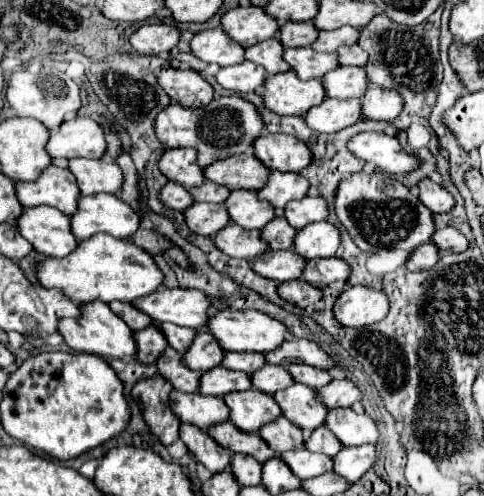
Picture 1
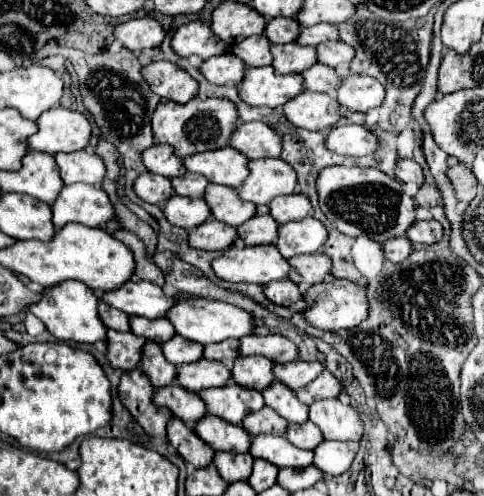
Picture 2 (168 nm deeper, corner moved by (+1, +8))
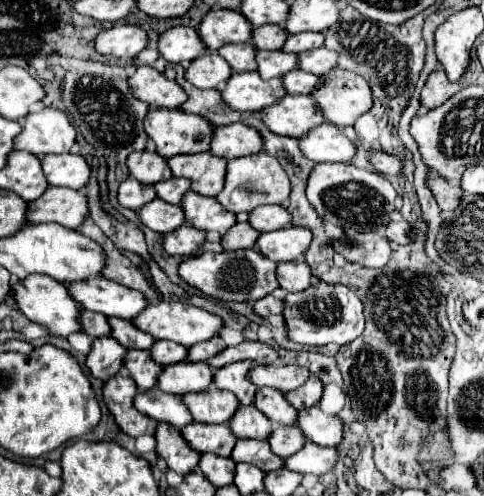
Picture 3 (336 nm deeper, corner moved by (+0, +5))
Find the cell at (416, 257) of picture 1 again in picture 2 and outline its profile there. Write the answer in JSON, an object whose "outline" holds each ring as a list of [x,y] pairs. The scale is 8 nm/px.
{"outline":[[[406,236],[392,238],[392,240],[388,240],[384,244],[384,254],[392,262],[404,262],[412,252],[414,252],[414,246],[412,246],[412,242]]]}

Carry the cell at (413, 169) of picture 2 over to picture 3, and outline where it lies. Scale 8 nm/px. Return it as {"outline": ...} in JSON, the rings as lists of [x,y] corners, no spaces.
{"outline":[[[375,151],[375,153],[369,157],[369,163],[371,163],[371,165],[375,167],[375,171],[381,173],[381,175],[397,175],[397,173],[401,171],[401,167],[403,167],[403,163],[401,163],[397,157],[393,157],[393,155],[385,153],[385,151]]]}

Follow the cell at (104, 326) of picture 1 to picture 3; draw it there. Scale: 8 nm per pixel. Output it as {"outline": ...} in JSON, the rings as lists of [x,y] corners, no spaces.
{"outline":[[[29,275],[29,279],[21,279],[15,285],[11,285],[11,293],[17,307],[25,313],[25,317],[49,327],[53,335],[67,337],[71,333],[81,331],[81,325],[77,323],[77,315],[79,315],[77,301],[69,295],[65,285],[57,283],[49,275]]]}

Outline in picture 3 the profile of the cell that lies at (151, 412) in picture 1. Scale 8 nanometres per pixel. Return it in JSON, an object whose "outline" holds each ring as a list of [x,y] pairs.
{"outline":[[[123,373],[113,375],[103,387],[103,401],[107,409],[113,413],[115,423],[119,429],[129,435],[129,437],[139,437],[139,435],[153,435],[157,421],[141,415],[133,407],[133,397],[137,393],[137,385],[133,383],[131,377],[125,377]]]}

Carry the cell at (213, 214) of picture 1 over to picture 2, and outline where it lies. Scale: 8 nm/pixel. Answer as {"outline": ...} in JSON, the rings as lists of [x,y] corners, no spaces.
{"outline":[[[172,196],[164,206],[164,214],[174,226],[190,230],[196,228],[196,224],[204,224],[204,220],[210,218],[210,208],[204,198],[188,200],[184,196]]]}

